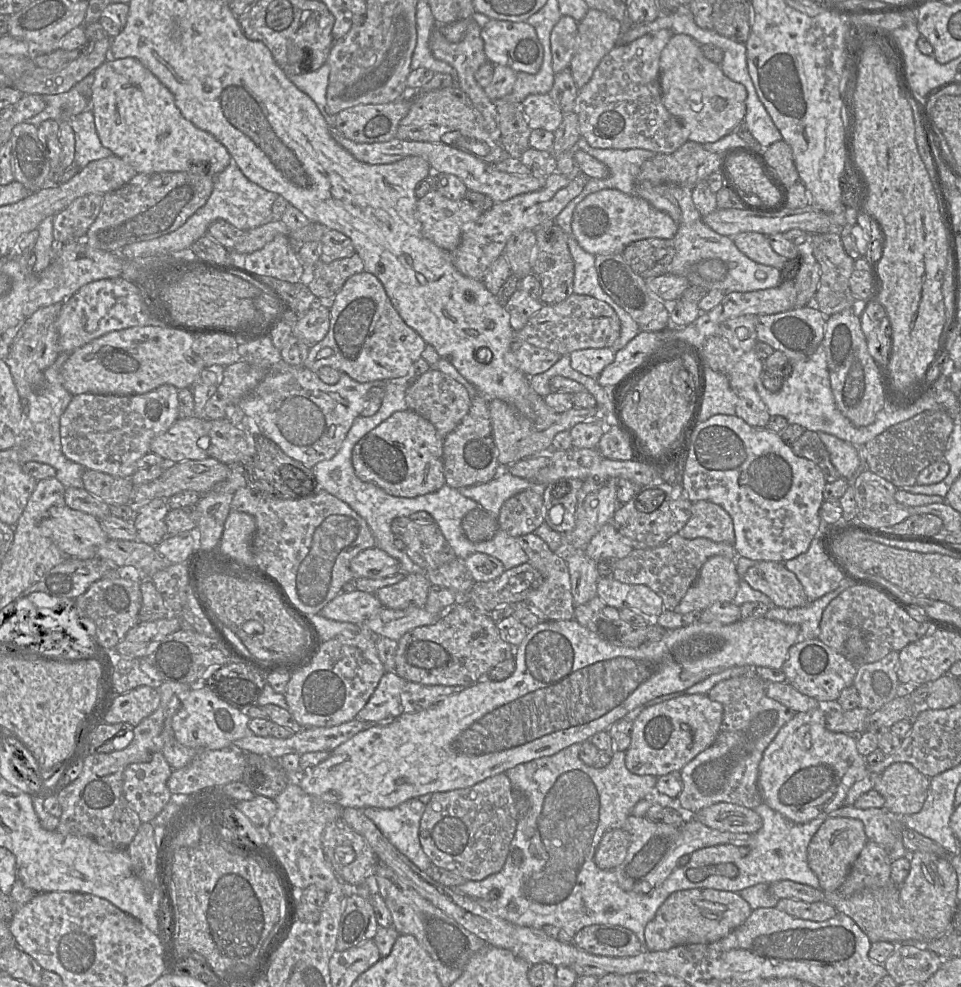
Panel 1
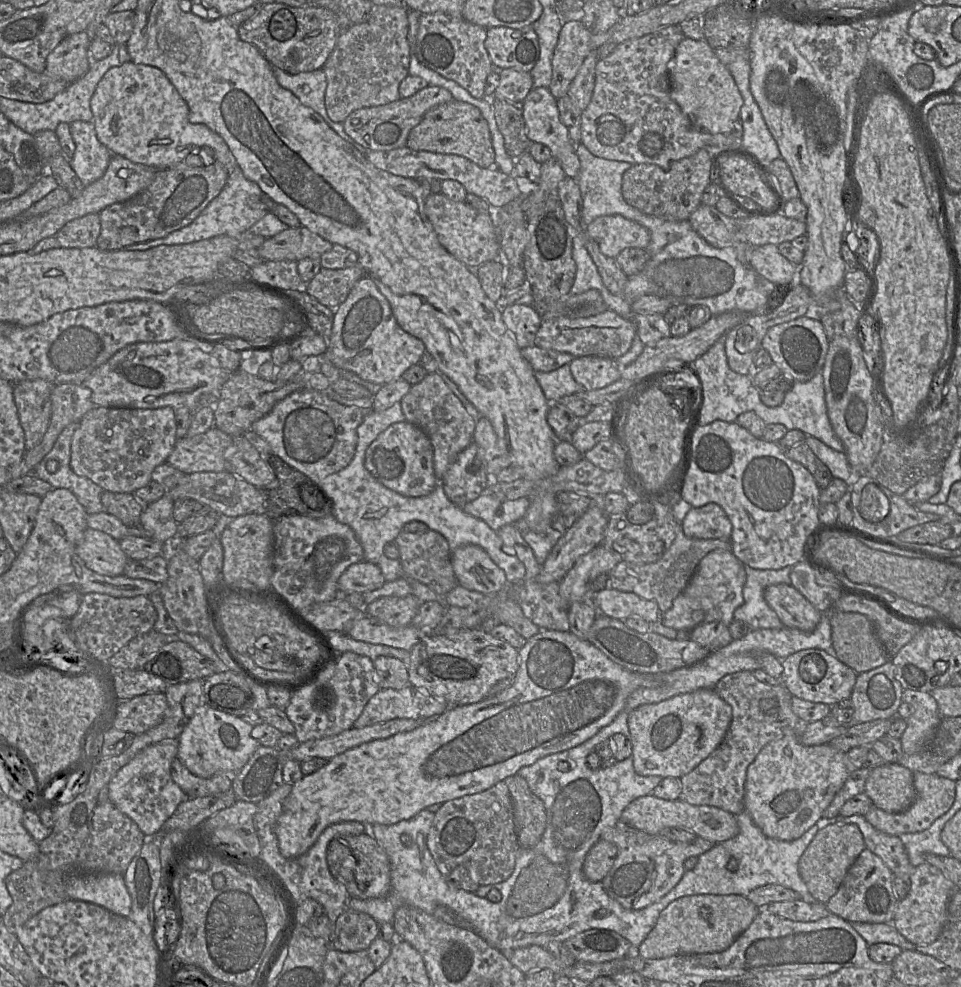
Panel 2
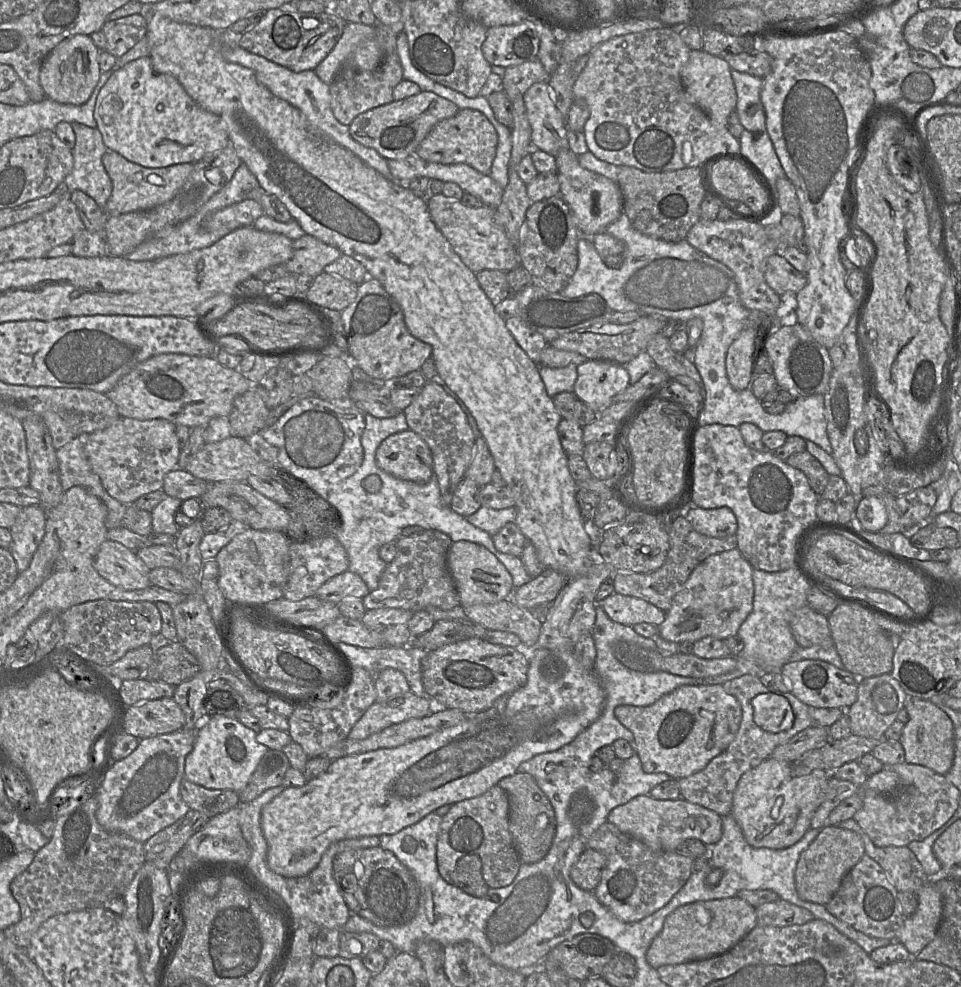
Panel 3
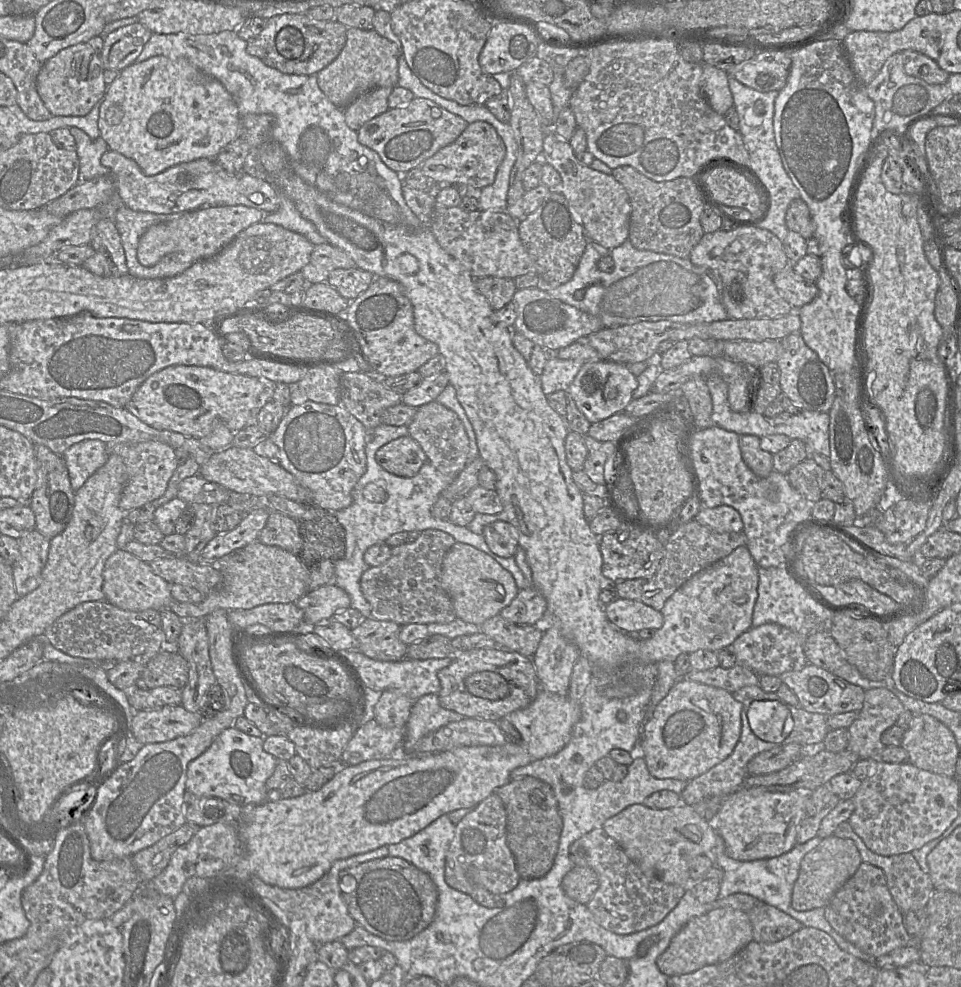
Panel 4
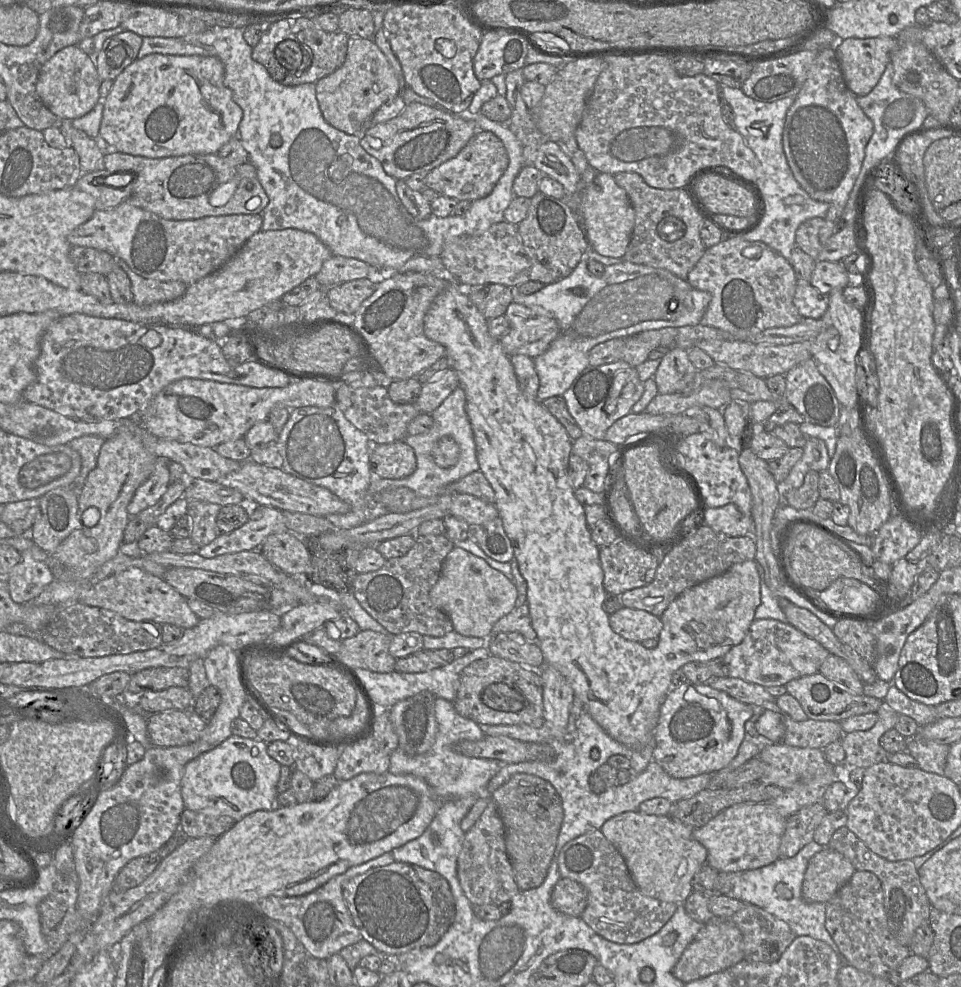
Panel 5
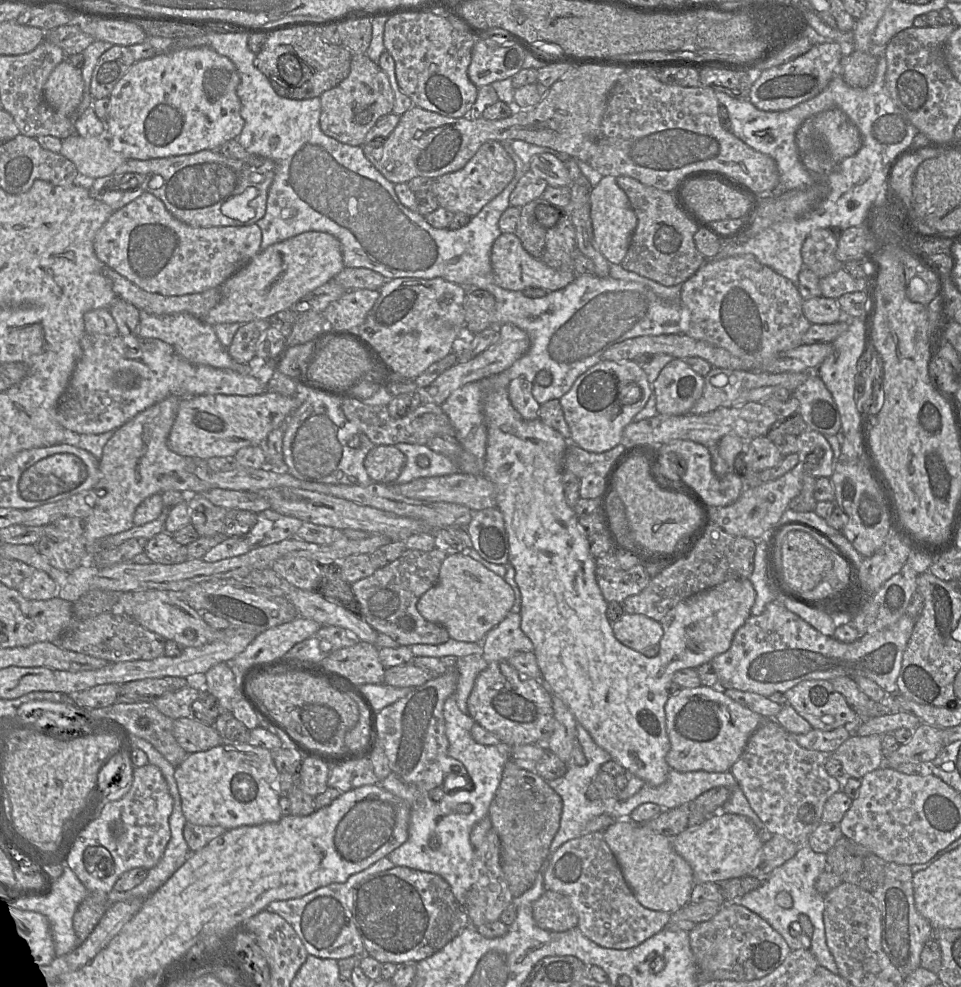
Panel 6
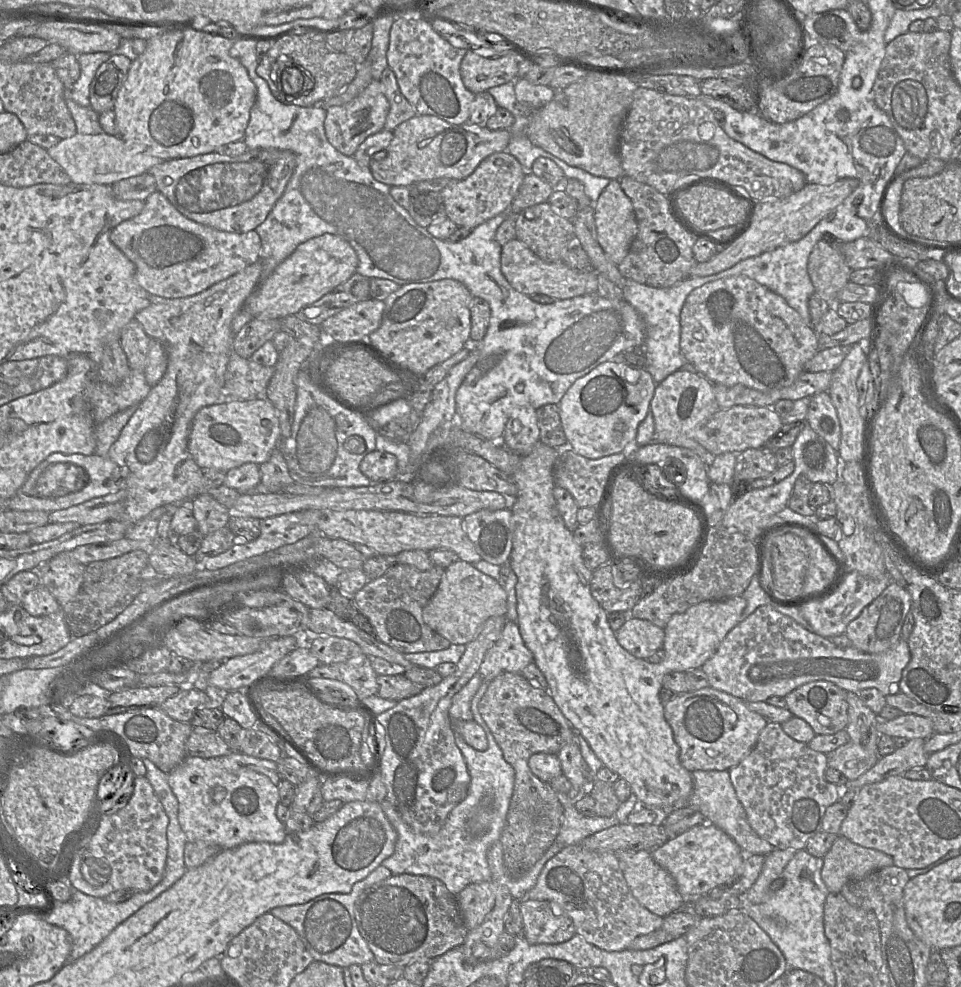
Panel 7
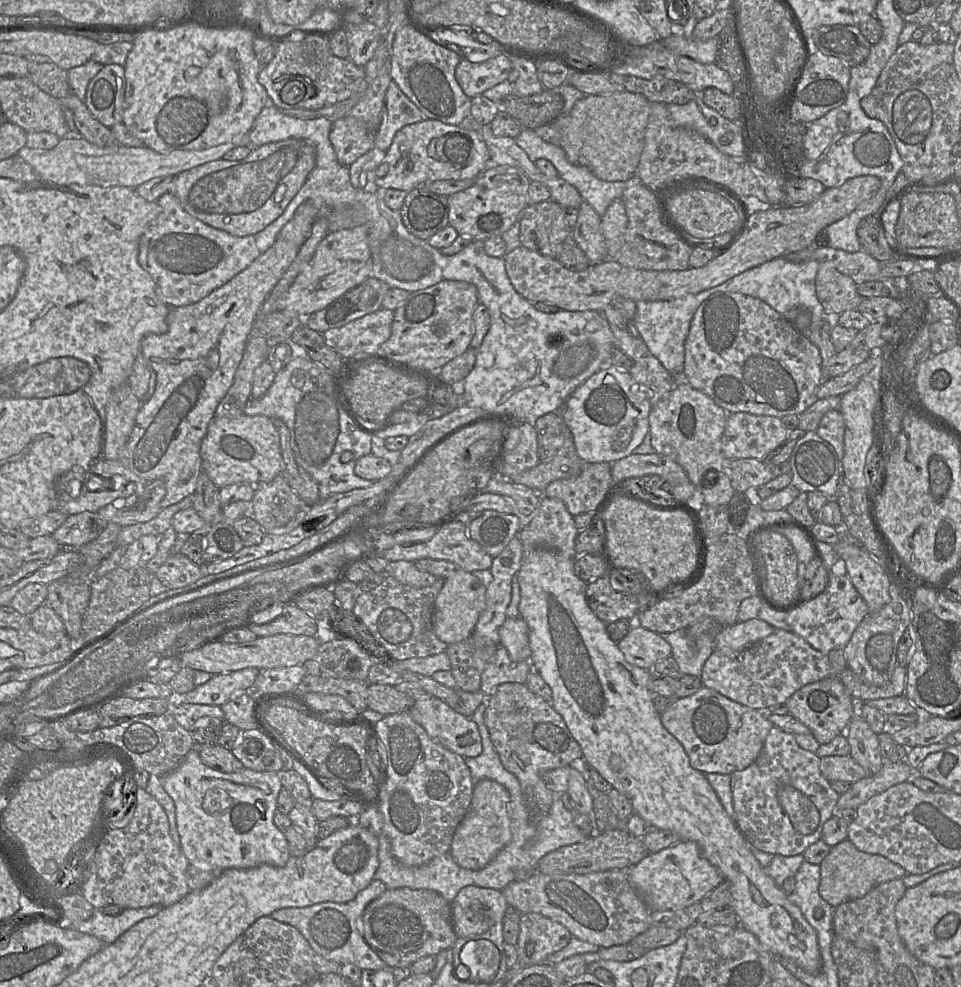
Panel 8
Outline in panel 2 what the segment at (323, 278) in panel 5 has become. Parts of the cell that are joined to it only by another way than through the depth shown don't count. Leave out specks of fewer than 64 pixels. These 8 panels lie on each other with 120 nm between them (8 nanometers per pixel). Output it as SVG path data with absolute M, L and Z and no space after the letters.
M301 226L287 228L266 238L257 248L257 253L264 261L291 260L298 262L304 258L320 259L333 244L318 234Z

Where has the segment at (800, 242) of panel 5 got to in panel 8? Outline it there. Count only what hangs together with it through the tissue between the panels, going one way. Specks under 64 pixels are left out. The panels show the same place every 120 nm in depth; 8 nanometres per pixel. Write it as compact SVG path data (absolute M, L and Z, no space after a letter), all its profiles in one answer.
M820 263L816 275L816 294L830 317L857 309L863 297L854 280L839 272L831 263Z

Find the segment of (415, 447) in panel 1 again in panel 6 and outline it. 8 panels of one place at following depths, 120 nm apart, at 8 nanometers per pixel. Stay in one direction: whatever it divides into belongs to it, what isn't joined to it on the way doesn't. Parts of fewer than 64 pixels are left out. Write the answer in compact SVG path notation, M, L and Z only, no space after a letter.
M375 445L364 459L364 467L373 482L393 484L406 462L395 445Z

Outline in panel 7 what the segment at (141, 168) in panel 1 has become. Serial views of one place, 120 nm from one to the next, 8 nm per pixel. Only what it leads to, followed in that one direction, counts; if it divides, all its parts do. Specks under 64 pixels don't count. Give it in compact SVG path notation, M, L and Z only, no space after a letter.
M200 29L162 31L148 40L145 51L131 63L115 101L118 136L133 150L163 160L217 152L225 144L243 140L257 89L247 69L229 54L235 41Z

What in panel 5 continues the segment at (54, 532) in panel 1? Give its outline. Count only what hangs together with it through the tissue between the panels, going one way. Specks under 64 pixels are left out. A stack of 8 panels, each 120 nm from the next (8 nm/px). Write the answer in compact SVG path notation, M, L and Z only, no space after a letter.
M129 568L104 580L83 587L78 602L91 607L113 611L132 621L152 621L173 624L183 630L195 627L198 616L190 609L186 598L163 578L156 577L139 568Z

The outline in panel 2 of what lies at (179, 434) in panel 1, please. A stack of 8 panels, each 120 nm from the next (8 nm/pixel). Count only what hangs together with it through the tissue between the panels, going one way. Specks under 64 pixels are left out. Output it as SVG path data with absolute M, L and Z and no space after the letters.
M214 426L202 434L178 438L167 463L185 474L225 471L224 453L231 442L232 436Z

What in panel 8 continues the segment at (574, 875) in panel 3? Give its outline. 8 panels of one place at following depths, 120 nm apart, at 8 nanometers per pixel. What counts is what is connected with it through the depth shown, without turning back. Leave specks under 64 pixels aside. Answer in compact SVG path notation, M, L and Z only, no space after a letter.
M525 913L520 917L517 965L521 968L545 962L545 959L566 947L572 934L562 924L541 914Z

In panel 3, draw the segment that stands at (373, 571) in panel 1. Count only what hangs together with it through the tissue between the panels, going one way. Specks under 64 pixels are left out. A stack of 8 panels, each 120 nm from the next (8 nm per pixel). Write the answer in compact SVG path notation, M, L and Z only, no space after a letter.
M346 570L326 581L315 595L321 600L339 604L347 596L363 598L368 592L364 580L358 574Z

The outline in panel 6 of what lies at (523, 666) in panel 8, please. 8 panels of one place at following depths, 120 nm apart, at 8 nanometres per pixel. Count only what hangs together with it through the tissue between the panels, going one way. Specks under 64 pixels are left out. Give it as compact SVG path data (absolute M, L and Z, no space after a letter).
M509 613L482 641L482 656L489 664L507 661L516 652L533 652L531 640L521 630L520 613Z

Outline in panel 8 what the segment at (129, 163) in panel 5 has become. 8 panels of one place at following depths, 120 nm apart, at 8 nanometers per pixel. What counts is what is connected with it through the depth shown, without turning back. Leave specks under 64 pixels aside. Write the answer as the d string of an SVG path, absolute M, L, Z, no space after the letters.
M287 139L279 142L271 142L264 144L259 147L254 147L247 157L241 160L227 160L219 159L212 162L202 164L200 166L191 168L189 170L183 171L173 177L171 193L176 196L176 198L181 203L182 207L193 217L201 220L202 222L212 226L214 228L228 232L231 235L244 237L248 235L255 235L262 231L275 219L277 219L286 209L287 205L293 199L293 197L298 193L303 184L305 183L309 173L315 166L315 149L314 147L300 139Z

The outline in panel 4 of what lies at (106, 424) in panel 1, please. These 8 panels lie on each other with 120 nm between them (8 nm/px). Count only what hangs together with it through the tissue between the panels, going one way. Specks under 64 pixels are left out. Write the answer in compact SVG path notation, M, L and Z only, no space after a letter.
M159 441L107 445L110 452L118 454L123 459L126 467L127 482L119 502L119 506L124 512L127 513L163 496L178 467L174 448Z

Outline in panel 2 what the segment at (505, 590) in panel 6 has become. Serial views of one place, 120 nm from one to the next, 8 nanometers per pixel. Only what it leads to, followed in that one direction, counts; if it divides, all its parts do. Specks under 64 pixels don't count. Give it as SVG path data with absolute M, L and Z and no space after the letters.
M479 546L457 547L452 550L451 562L458 584L468 590L496 593L507 582L504 571Z

